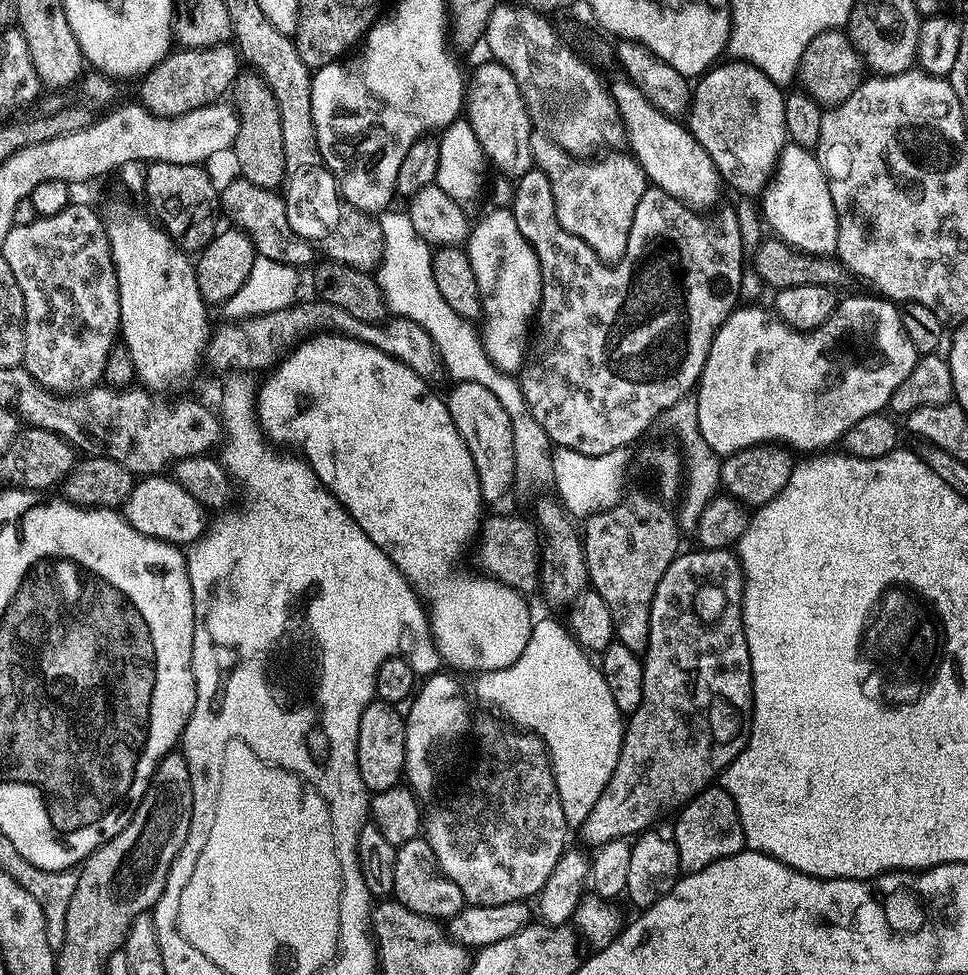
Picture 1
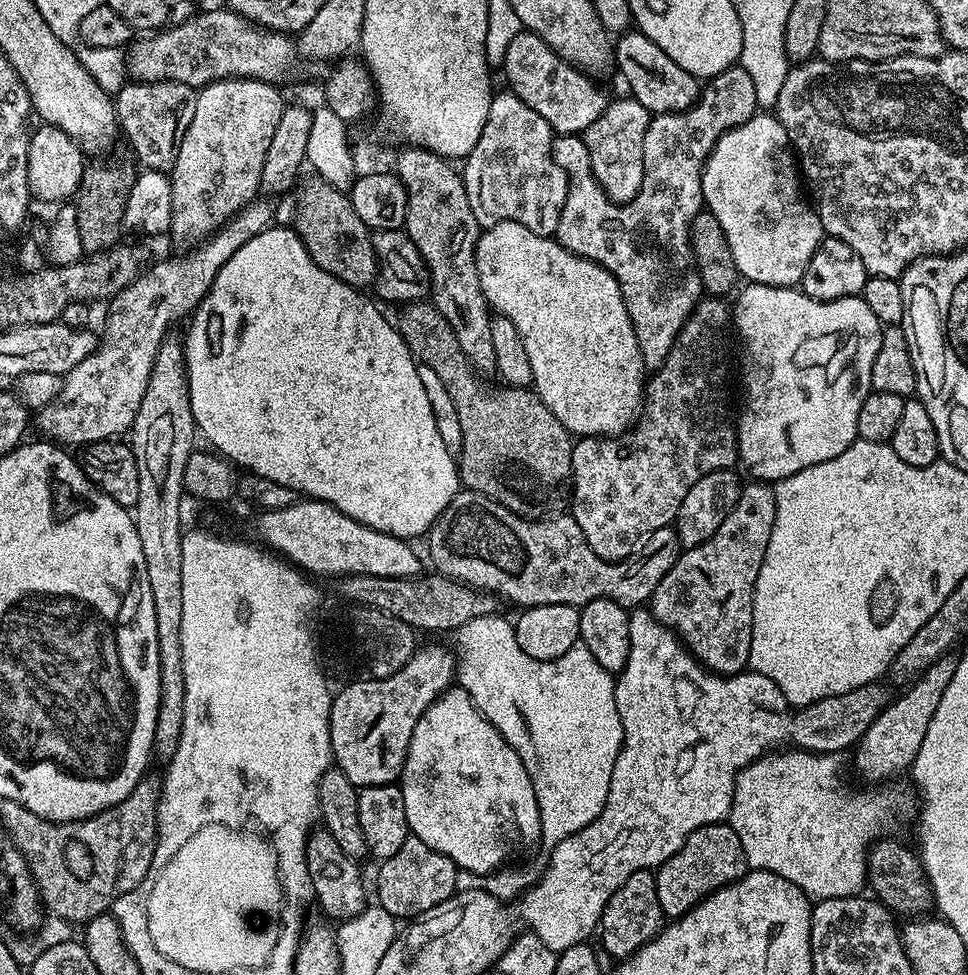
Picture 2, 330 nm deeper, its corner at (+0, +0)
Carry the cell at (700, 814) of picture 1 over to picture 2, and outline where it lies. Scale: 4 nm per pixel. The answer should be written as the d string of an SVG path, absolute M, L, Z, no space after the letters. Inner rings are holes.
M731 823L707 824L701 828L696 828L686 838L684 845L669 860L664 861L655 873L656 889L665 917L679 918L683 916L695 904L699 904L709 892L714 892L717 888L723 888L724 885L739 880L745 871L746 861L742 850L742 842L738 842L738 834L734 834Z

